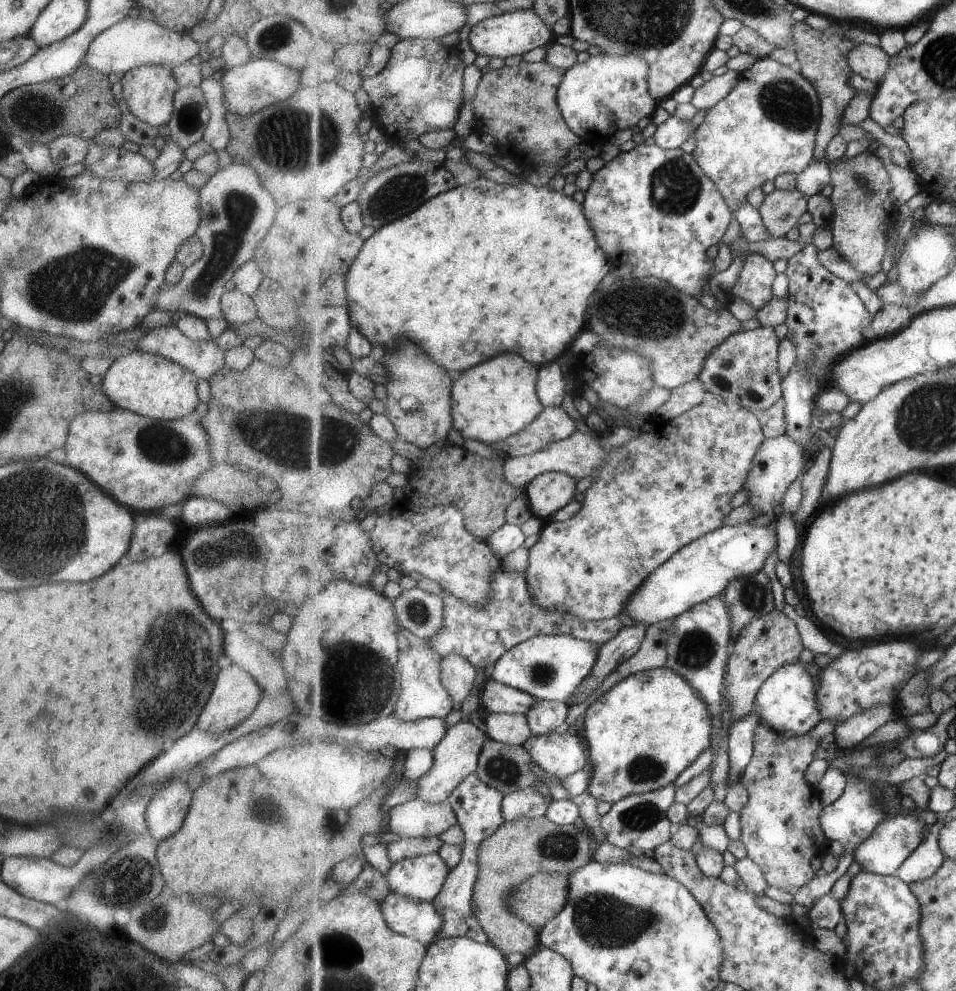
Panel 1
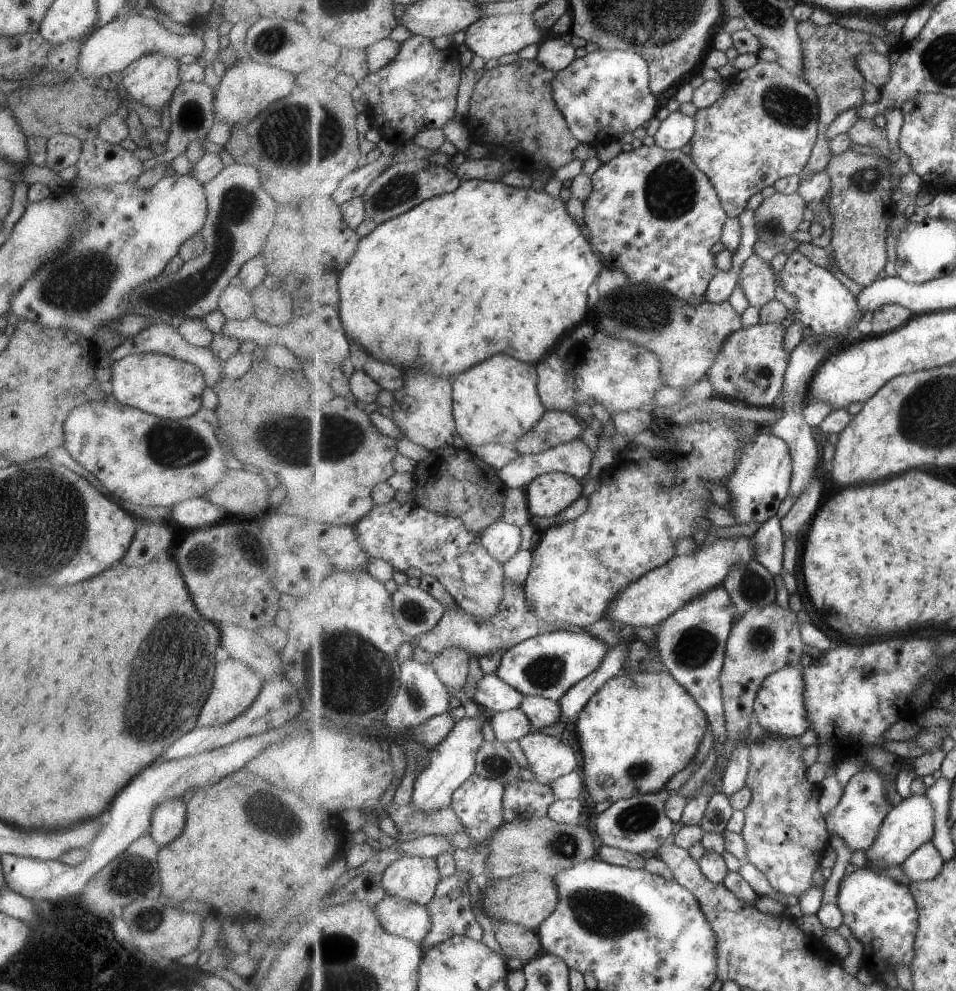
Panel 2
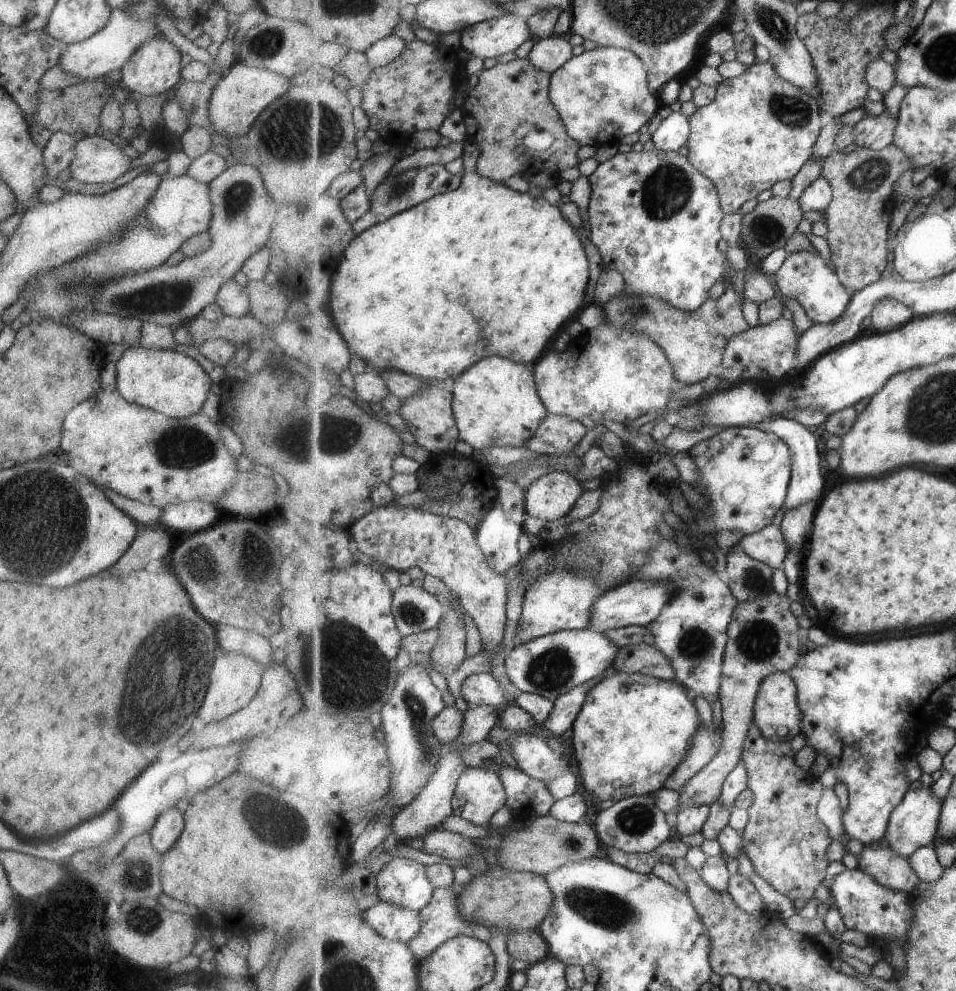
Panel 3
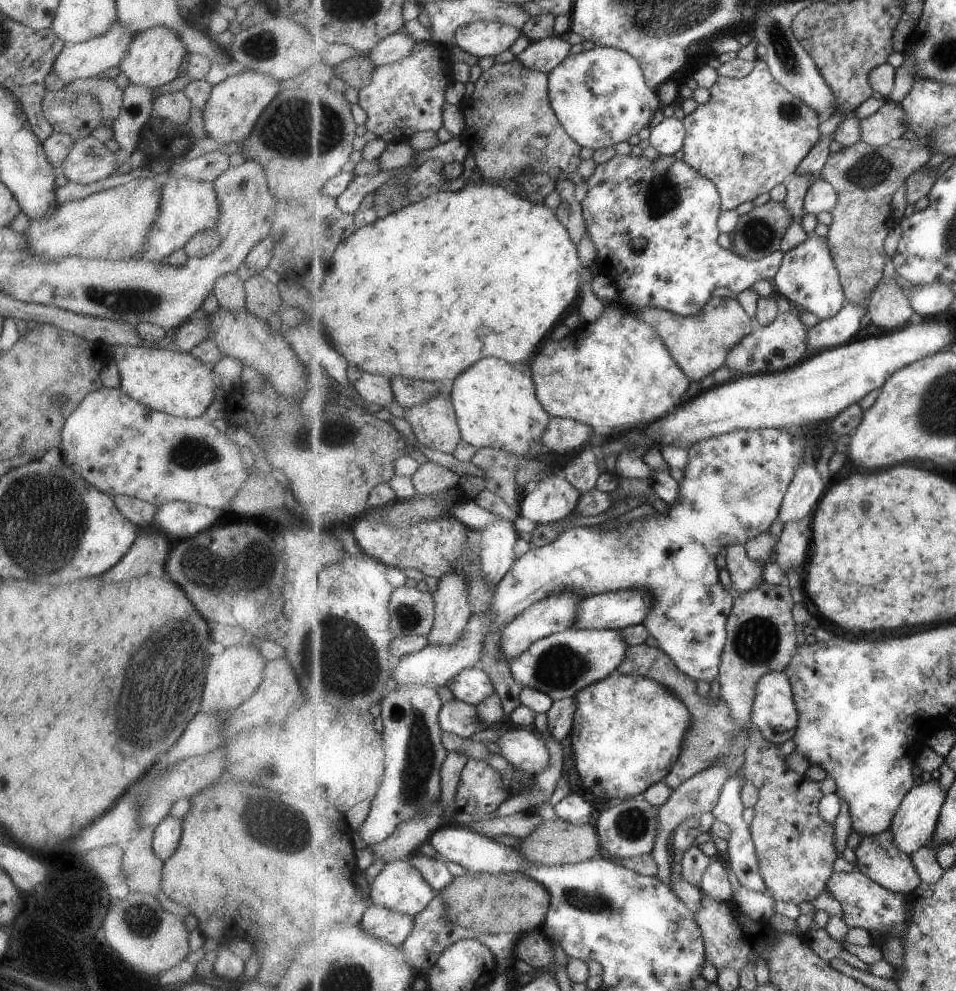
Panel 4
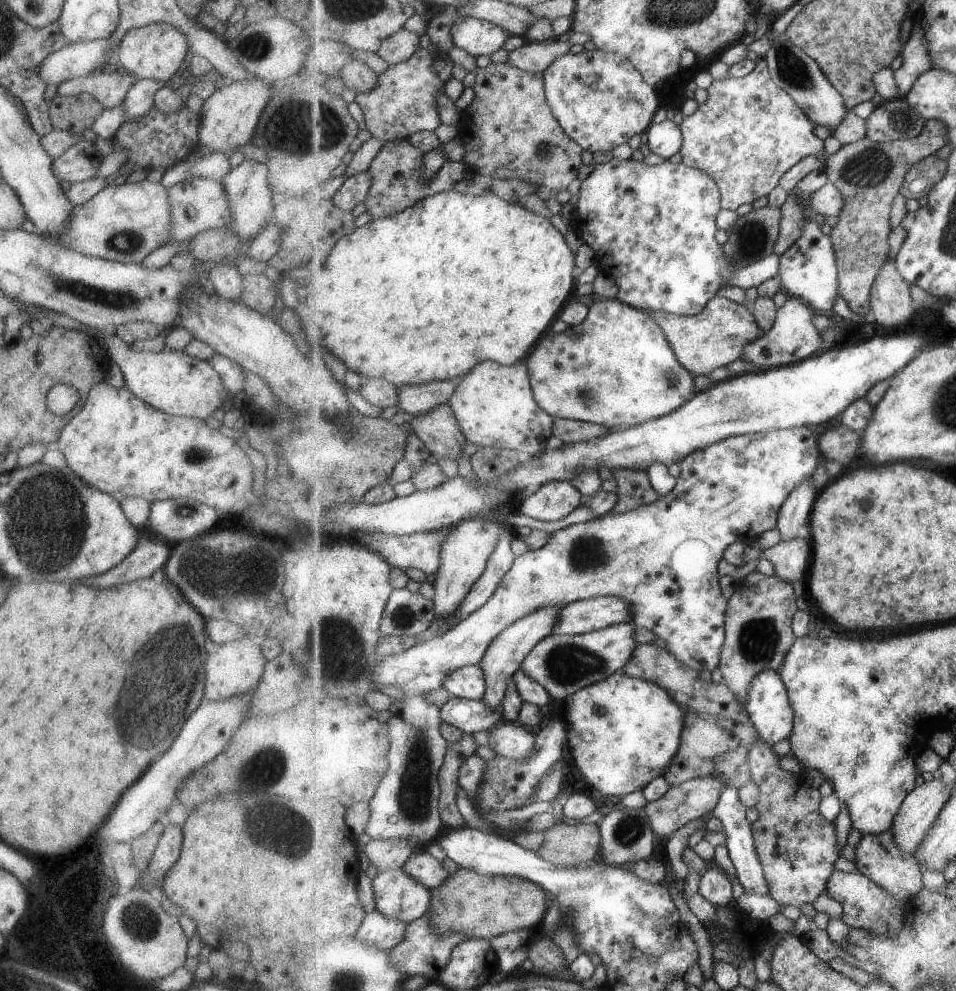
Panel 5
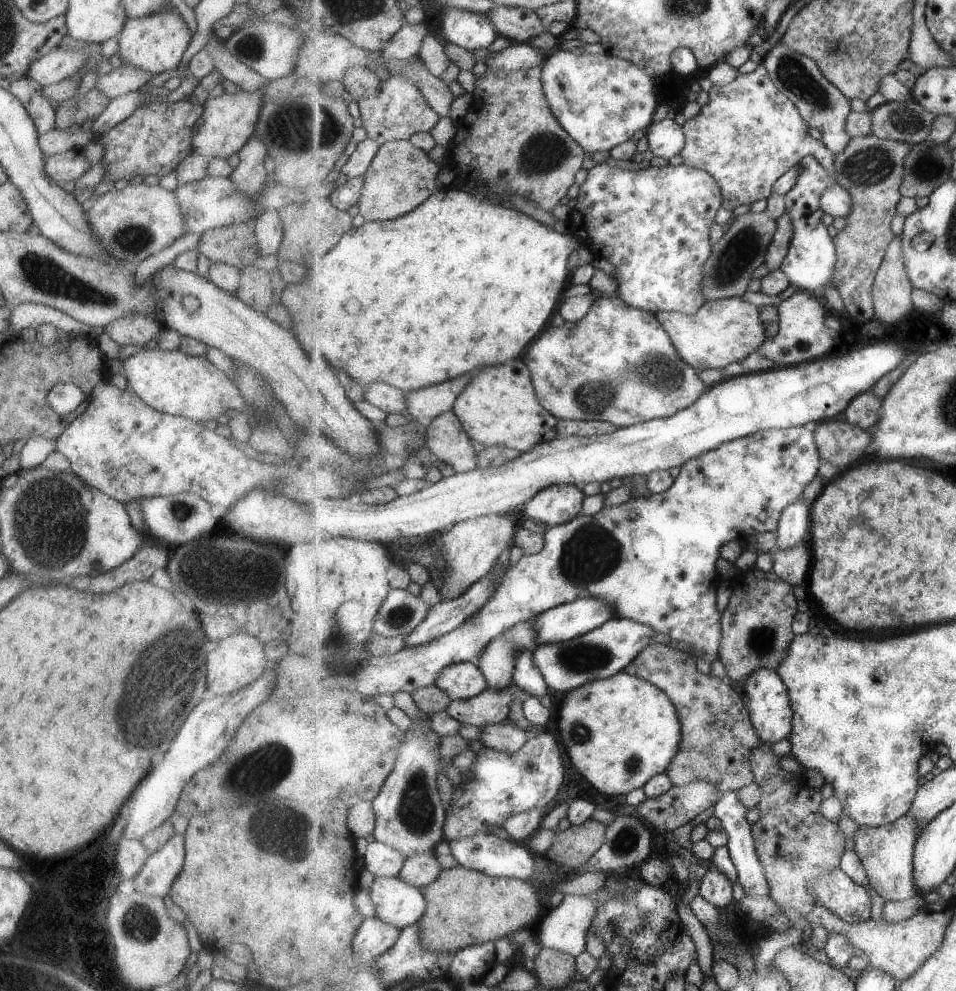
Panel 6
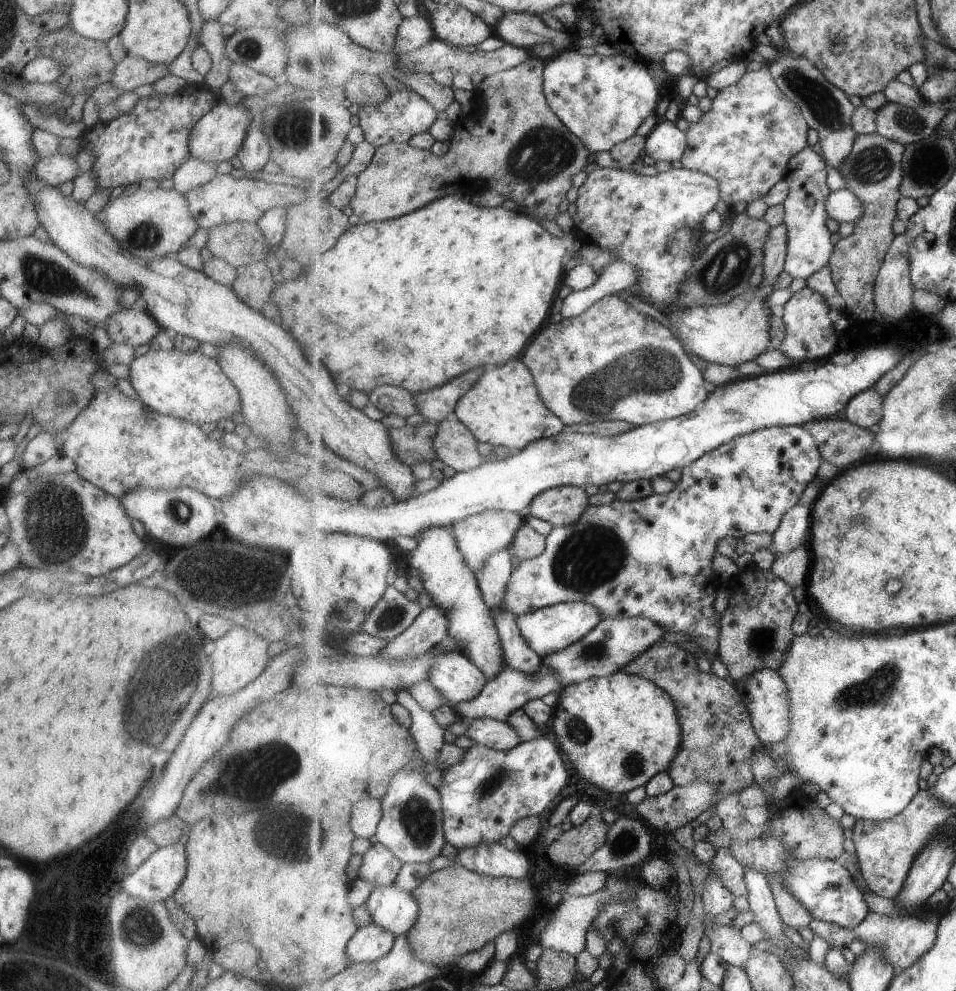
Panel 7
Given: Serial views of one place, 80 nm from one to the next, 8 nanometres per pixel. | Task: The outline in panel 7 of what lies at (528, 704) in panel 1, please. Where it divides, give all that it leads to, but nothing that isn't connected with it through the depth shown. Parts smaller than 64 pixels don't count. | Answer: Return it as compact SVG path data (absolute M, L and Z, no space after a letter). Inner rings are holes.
M441 653L428 678L454 705L477 698L489 682L486 674L463 653Z

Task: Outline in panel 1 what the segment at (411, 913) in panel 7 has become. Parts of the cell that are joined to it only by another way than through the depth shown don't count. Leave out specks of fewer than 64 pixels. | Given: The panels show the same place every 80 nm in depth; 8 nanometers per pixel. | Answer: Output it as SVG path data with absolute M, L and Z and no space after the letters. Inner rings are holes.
M431 853L392 863L386 877L392 891L433 902L442 891L450 870L439 853Z

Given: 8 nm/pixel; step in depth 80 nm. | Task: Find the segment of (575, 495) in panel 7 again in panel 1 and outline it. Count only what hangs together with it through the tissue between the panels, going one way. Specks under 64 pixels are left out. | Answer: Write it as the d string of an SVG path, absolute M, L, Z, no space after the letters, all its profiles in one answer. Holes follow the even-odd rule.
M561 471L540 474L525 487L532 512L543 522L552 520L555 513L567 506L577 491L575 477Z

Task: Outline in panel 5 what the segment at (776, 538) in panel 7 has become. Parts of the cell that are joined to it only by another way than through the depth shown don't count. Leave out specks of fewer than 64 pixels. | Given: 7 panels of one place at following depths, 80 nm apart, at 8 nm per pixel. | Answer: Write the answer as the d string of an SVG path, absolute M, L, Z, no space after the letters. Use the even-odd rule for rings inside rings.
M807 478L790 494L778 518L777 529L781 540L797 538L803 526L811 525L814 504L821 490L811 478Z

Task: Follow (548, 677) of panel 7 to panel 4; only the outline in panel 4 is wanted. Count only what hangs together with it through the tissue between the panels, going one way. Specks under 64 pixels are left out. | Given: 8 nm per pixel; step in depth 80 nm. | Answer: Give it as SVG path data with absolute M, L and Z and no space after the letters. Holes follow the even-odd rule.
M453 699L444 703L440 712L440 725L445 733L469 739L471 734L482 730L477 705Z

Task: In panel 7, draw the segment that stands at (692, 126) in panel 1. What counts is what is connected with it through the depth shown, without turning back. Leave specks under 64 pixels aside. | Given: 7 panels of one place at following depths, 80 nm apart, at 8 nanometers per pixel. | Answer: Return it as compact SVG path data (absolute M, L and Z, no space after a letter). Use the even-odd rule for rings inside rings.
M661 120L658 126L647 137L645 146L646 154L656 161L667 161L668 163L682 161L684 153L688 148L686 132L675 126L676 122Z

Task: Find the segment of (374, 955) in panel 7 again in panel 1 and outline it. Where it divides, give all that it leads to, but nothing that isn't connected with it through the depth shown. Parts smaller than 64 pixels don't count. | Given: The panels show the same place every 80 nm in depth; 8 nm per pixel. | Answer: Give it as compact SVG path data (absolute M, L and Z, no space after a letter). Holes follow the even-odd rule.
M395 891L382 901L382 911L395 932L428 946L438 940L445 923L433 902L417 900Z

